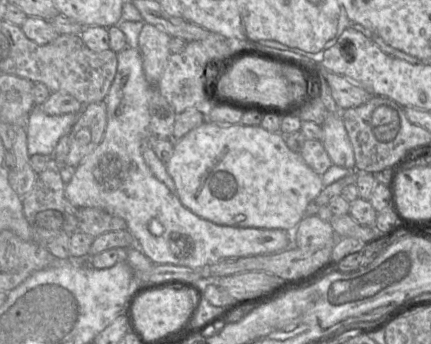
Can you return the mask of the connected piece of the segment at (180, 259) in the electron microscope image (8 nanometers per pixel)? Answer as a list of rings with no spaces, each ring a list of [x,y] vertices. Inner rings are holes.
[[[126,47],[122,51],[117,53],[117,72],[113,83],[109,89],[109,92],[103,100],[107,108],[107,125],[104,133],[104,137],[99,146],[88,155],[75,169],[71,181],[65,186],[65,195],[67,199],[77,208],[92,207],[106,211],[107,213],[122,218],[127,223],[127,229],[135,238],[135,245],[138,246],[141,251],[154,263],[154,264],[172,264],[187,266],[190,268],[202,268],[205,265],[212,265],[222,259],[248,257],[264,254],[272,254],[281,252],[291,246],[290,235],[287,230],[284,229],[259,229],[259,228],[243,228],[218,225],[206,219],[203,219],[189,209],[187,209],[179,200],[178,196],[174,195],[169,188],[160,180],[158,180],[150,168],[146,164],[143,158],[144,143],[149,141],[150,143],[150,113],[149,102],[154,94],[154,85],[151,85],[144,74],[142,56],[138,48]]]

